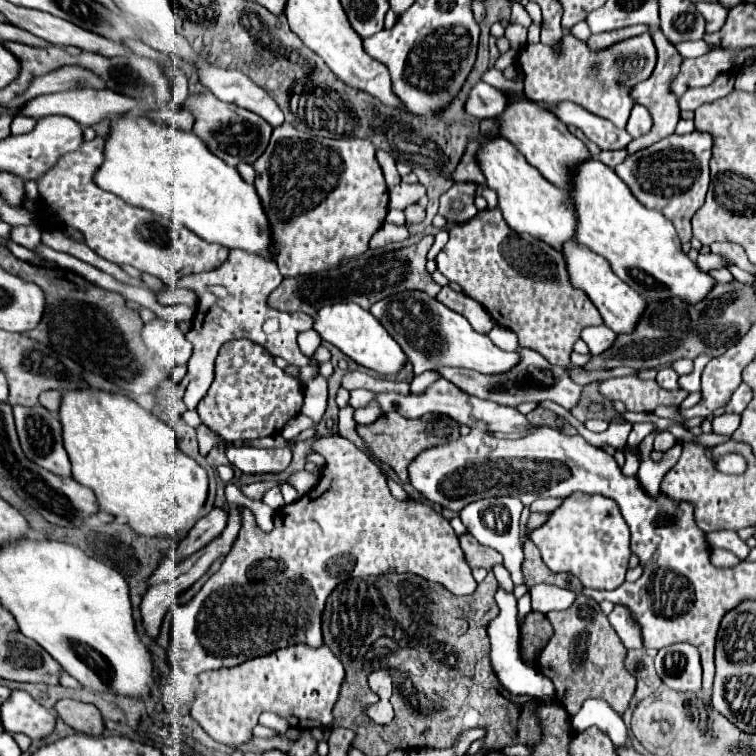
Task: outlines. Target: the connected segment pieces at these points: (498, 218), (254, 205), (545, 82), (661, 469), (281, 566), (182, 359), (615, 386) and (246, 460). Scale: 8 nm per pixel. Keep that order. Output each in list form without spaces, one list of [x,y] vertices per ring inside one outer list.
[[[498,208],[482,210],[472,220],[454,226],[450,230],[448,244],[436,256],[436,266],[448,280],[456,282],[470,298],[484,304],[484,308],[488,310],[488,314],[498,326],[504,326],[516,332],[522,348],[540,352],[550,364],[558,364],[558,366],[570,364],[572,346],[580,338],[580,332],[586,326],[602,324],[602,318],[596,306],[586,296],[586,292],[576,290],[572,286],[570,274],[566,270],[566,260],[562,258],[562,254],[550,248],[546,242],[540,242],[528,234],[514,232],[506,224]]]
[[[140,114],[122,116],[114,122],[106,140],[106,160],[96,172],[96,182],[102,190],[120,196],[128,204],[180,222],[206,242],[226,246],[230,250],[238,248],[248,254],[262,254],[262,258],[270,260],[274,260],[274,254],[278,254],[278,246],[270,234],[270,222],[262,210],[256,188],[244,182],[236,168],[230,168],[218,156],[214,156],[196,134],[154,124]]]
[[[564,30],[560,52],[544,44],[526,44],[518,54],[518,66],[524,74],[524,94],[530,100],[572,100],[588,112],[614,122],[618,128],[624,128],[634,106],[634,100],[630,100],[630,90],[638,82],[650,78],[656,66],[656,56],[656,46],[650,34],[640,34],[616,42],[606,50],[594,52],[586,46],[586,42]]]
[[[654,431],[651,434],[648,434],[642,444],[638,446],[640,450],[640,470],[638,470],[638,480],[640,484],[644,486],[644,490],[650,494],[650,496],[656,496],[660,492],[660,482],[664,478],[664,474],[678,462],[680,458],[680,452],[682,452],[682,446],[676,444],[672,446],[664,458],[660,462],[654,462],[650,458],[650,452],[652,452],[652,442],[656,438],[657,432]]]
[[[334,436],[334,442],[326,442],[326,454],[322,456],[326,458],[326,466],[320,482],[306,496],[278,510],[272,532],[262,532],[256,528],[252,510],[242,510],[242,532],[224,558],[220,570],[188,604],[176,604],[172,608],[172,646],[168,654],[174,666],[200,674],[222,666],[238,666],[250,658],[266,656],[286,646],[322,646],[320,626],[326,598],[334,586],[346,582],[348,578],[380,576],[386,572],[412,572],[430,582],[442,584],[456,596],[466,596],[476,590],[478,584],[458,544],[458,536],[442,514],[416,500],[396,500],[388,490],[388,478],[382,474],[380,466],[342,436]]]
[[[160,318],[152,320],[150,324],[144,326],[142,330],[142,340],[144,344],[154,352],[156,364],[170,374],[174,366],[178,364],[188,364],[192,346],[180,332],[176,322],[164,322]]]
[[[636,376],[610,378],[600,384],[600,392],[610,400],[624,402],[626,410],[632,412],[652,412],[660,404],[678,406],[688,396],[686,390],[668,392],[656,380],[640,380]]]
[[[228,446],[226,456],[230,464],[234,464],[244,474],[264,474],[264,472],[278,474],[286,470],[292,460],[292,452],[288,448],[264,450],[252,446]]]

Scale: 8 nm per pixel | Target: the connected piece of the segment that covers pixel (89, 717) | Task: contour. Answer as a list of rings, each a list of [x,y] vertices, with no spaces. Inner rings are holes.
[[[60,700],[60,702],[56,702],[54,708],[56,708],[58,716],[78,732],[84,732],[90,736],[100,736],[106,730],[102,714],[94,704],[84,704],[78,700]]]

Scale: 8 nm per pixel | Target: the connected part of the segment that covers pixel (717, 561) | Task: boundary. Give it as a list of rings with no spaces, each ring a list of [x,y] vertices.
[[[712,550],[710,558],[712,558],[712,564],[716,568],[732,568],[732,566],[736,566],[740,562],[738,558],[734,558],[734,554],[730,554],[726,550]]]

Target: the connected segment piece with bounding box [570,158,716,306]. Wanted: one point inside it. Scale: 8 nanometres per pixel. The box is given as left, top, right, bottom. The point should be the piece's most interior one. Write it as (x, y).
(642, 247)

